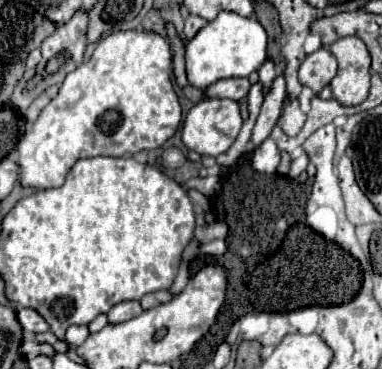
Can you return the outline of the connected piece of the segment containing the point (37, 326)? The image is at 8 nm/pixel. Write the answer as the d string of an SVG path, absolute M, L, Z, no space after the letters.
M19 309L17 311L17 319L19 319L23 331L27 331L27 333L49 331L49 325L45 323L45 319L35 309Z

